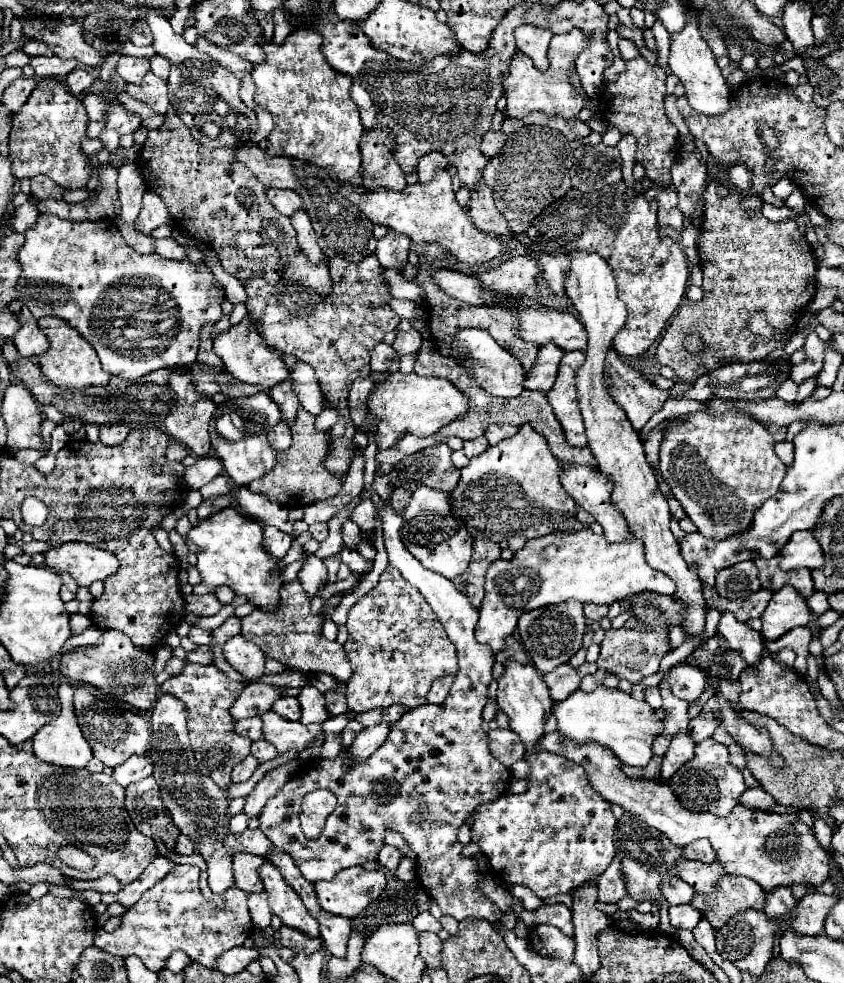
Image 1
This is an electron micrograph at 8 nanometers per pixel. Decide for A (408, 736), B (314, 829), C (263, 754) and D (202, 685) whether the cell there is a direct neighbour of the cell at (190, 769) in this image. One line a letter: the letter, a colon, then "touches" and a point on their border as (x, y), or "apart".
A: touches (266, 837)
B: apart
C: apart
D: touches (190, 744)

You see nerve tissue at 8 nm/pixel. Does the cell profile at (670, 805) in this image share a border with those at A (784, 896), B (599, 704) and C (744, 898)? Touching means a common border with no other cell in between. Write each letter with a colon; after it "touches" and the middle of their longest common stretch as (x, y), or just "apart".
A: touches (778, 887)
B: touches (593, 741)
C: touches (750, 879)

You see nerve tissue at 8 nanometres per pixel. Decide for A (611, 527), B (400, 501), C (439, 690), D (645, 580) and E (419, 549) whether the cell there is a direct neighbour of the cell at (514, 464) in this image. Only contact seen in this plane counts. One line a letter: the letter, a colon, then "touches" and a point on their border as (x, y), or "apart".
A: touches (564, 488)
B: apart
C: apart
D: touches (551, 533)
E: touches (460, 517)

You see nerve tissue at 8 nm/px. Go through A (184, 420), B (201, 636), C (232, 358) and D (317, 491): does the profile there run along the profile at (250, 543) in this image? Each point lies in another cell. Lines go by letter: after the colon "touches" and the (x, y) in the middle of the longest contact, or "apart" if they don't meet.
A: apart
B: apart
C: apart
D: apart

